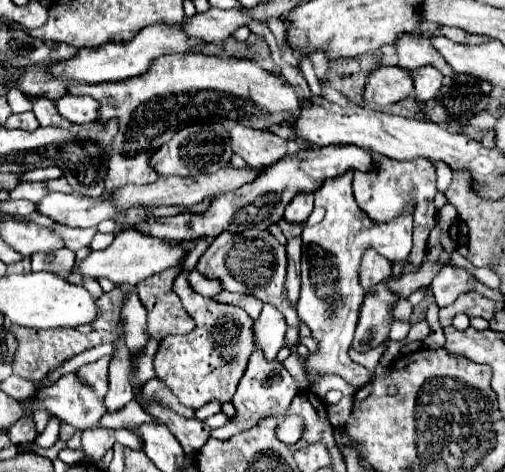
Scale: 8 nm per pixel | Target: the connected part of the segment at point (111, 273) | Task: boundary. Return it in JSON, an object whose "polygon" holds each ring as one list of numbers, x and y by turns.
{"polygon":[[122,229,120,233,116,233,110,247,106,247,102,251,92,251,86,259,76,261,74,273,82,275,82,277,92,277,92,279,106,277,114,285,122,283,122,285,132,285,134,287,138,281,142,281,142,279,178,263,178,259,182,259,182,251,188,253,192,249,192,245,194,245,194,241,182,241,180,245,176,245,176,241,164,243,162,239,146,237,136,229]]}

